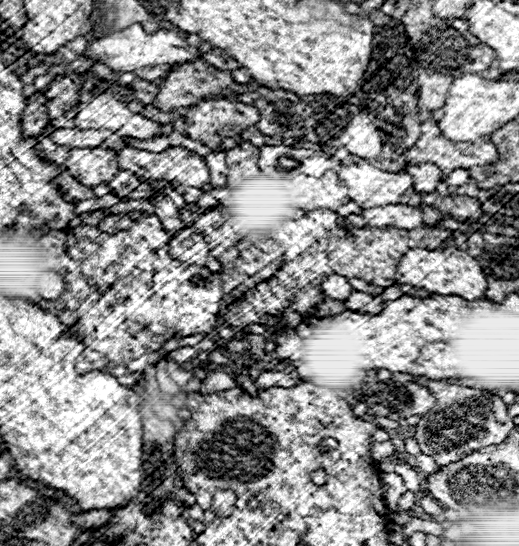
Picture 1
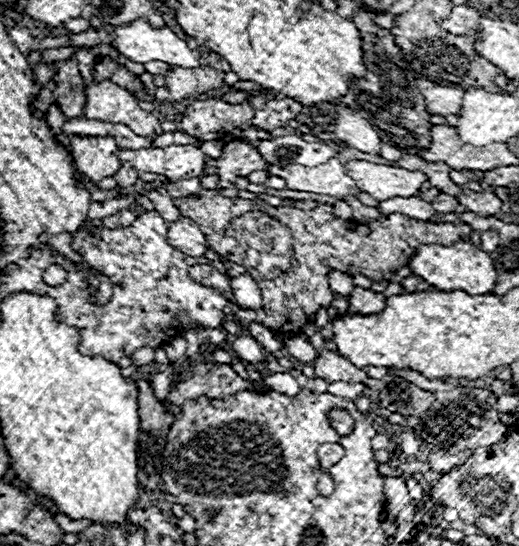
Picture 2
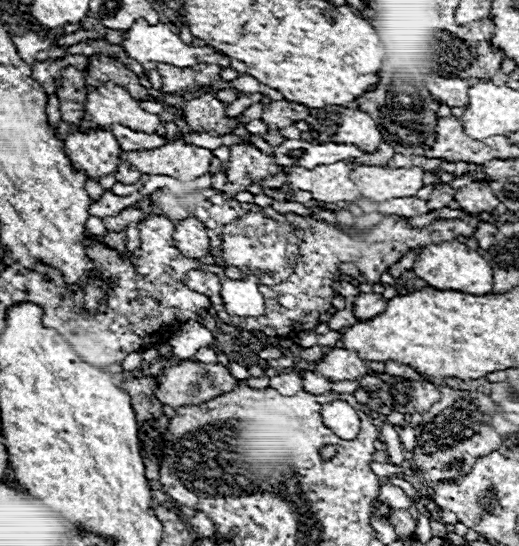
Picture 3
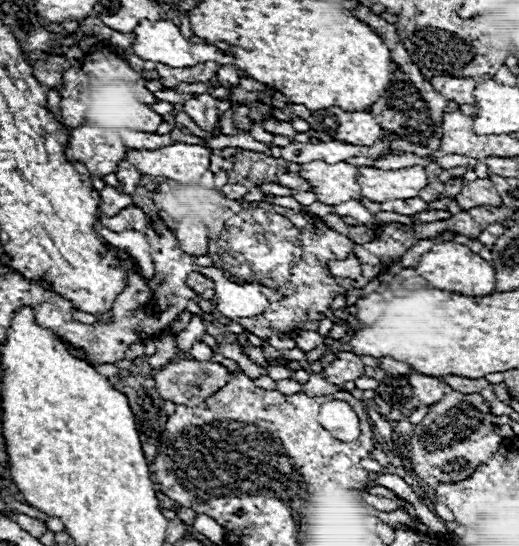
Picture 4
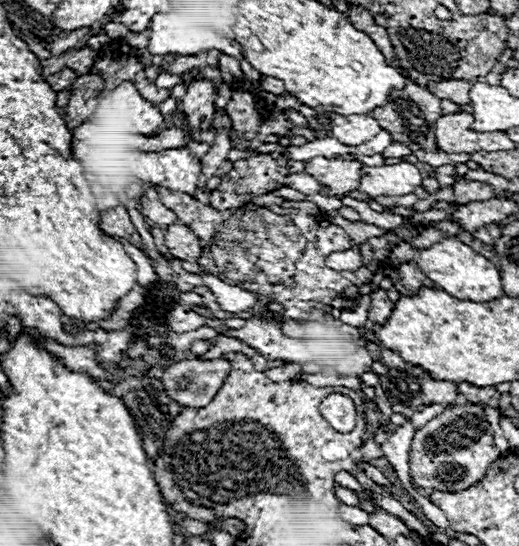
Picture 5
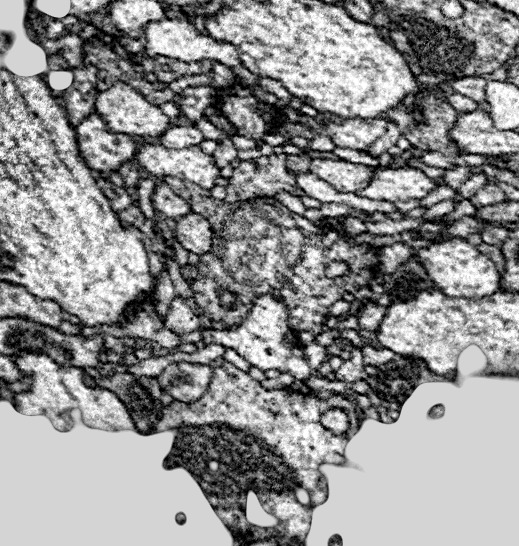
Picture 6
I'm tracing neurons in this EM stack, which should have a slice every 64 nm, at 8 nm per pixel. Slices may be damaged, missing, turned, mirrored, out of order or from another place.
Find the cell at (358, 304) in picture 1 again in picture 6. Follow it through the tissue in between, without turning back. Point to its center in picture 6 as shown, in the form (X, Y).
(371, 318)

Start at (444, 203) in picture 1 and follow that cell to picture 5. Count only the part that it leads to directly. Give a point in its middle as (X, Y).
(464, 191)

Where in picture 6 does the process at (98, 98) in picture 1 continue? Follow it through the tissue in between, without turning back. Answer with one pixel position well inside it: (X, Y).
(126, 111)

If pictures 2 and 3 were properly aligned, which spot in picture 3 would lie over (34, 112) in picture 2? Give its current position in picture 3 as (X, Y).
(30, 115)

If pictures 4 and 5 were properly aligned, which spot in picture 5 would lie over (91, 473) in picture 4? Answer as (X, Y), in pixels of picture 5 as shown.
(88, 483)

